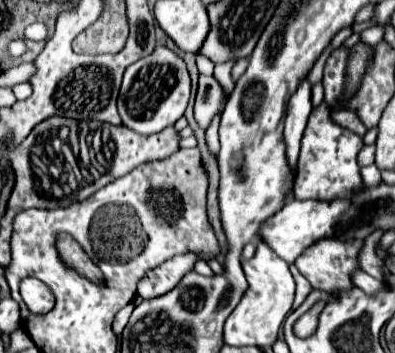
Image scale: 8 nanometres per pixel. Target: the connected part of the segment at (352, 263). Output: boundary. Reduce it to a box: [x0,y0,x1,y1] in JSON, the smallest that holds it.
[295,240,361,290]

